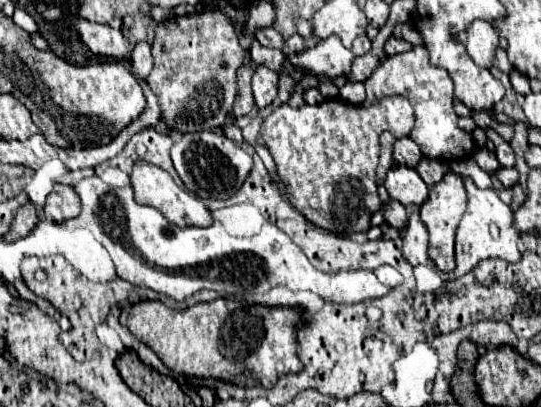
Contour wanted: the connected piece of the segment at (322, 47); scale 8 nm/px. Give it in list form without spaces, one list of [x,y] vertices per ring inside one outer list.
[[[325,38],[317,42],[317,46],[307,48],[304,52],[286,57],[286,64],[281,70],[283,76],[291,74],[291,67],[307,70],[311,74],[325,74],[329,78],[349,76],[353,52],[347,50],[339,38]]]

